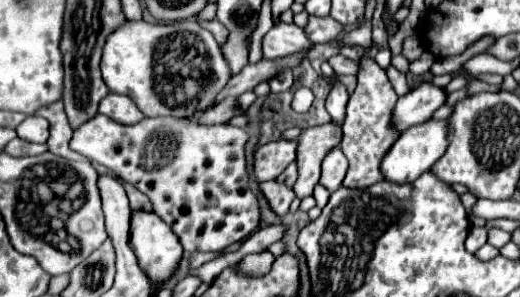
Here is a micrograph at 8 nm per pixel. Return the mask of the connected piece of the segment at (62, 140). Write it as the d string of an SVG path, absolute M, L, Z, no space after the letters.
M57 100L57 104L49 104L49 108L41 108L41 112L37 112L37 116L47 118L49 126L51 126L51 136L47 140L49 152L53 152L61 158L67 158L67 160L85 160L81 154L77 154L69 148L69 140L73 136L73 130L67 122L61 100Z

